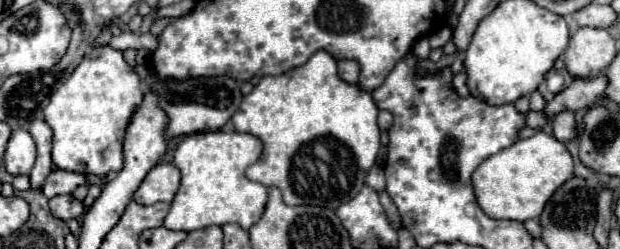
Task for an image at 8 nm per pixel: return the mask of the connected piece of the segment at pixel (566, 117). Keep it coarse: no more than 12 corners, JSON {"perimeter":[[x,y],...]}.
{"perimeter":[[572,111],[554,117],[554,137],[572,141],[576,117]]}

